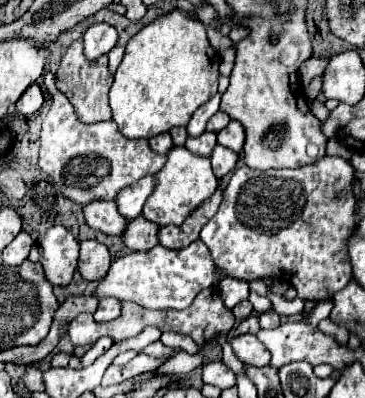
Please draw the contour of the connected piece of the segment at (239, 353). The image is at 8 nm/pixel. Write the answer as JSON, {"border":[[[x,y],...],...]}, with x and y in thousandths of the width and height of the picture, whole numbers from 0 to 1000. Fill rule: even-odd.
{"border":[[[663,839],[636,849],[636,879],[668,920],[734,920],[740,884],[696,839]]]}

